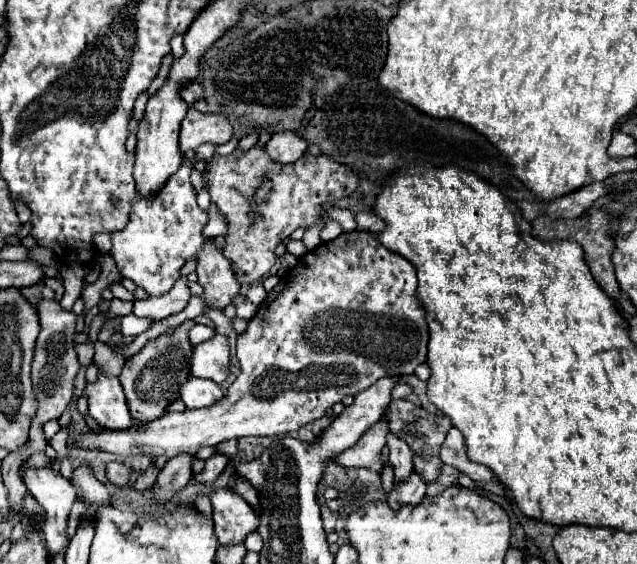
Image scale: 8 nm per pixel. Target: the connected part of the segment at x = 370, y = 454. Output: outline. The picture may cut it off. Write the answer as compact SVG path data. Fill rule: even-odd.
M384 414L368 432L362 434L362 438L352 448L338 454L336 462L342 466L354 466L354 468L364 466L382 472L384 462L380 458L380 450L384 448L388 434L390 434L390 426L388 426L388 416Z

